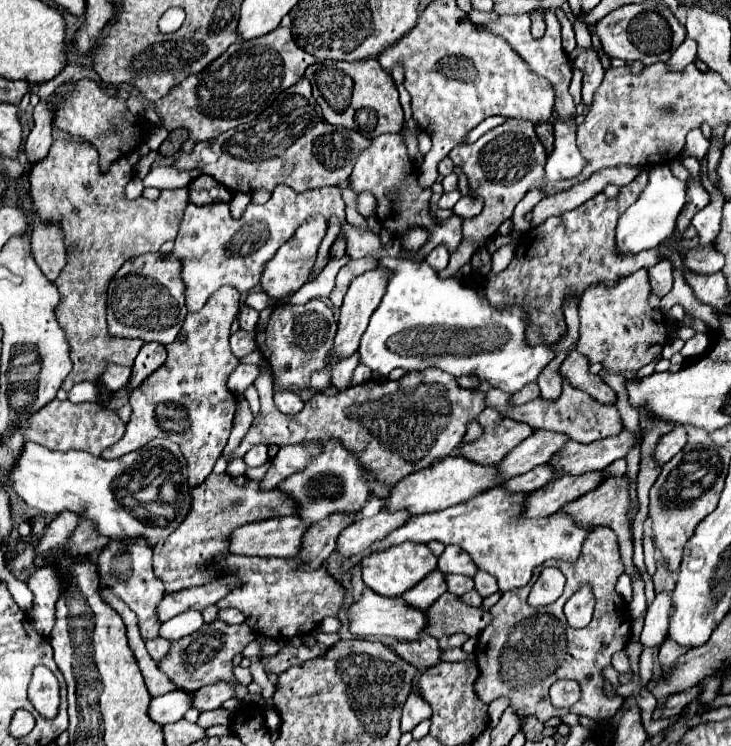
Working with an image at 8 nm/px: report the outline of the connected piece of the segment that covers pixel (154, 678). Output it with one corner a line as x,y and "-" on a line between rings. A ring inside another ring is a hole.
99,588
101,590
101,596
103,600
115,610
119,612
119,616
123,618
125,626
127,626
127,638
129,638
129,646
137,658
137,664
139,664
139,670
145,678
145,684
147,684
147,690
151,696
161,696
161,694
167,694
171,690
175,690
175,684
157,668
157,664
153,662
153,658
149,656
147,648
145,648
145,640
141,638
139,634
139,628
137,628
137,618
135,614
129,610
129,606
119,600
109,588

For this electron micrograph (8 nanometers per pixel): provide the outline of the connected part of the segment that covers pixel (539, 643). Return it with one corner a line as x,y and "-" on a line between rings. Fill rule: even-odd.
599,526
593,530
593,534
583,542
583,550
581,556
577,560
577,564
567,564
561,560
547,560
547,566
557,566
565,578
565,590
563,594
547,606
529,606
527,604
527,596
531,590
531,582
519,590
509,590
501,596
501,600
491,608
493,612
493,622
487,626
487,630
483,630
479,634
479,642
475,646
475,660
477,666
481,670
481,678
477,680
475,692
483,702
491,702
495,698
501,696
509,696
511,698
511,706
521,714
521,716
537,716
541,722
553,718
553,716
565,716
567,712
575,712
581,716
589,716
597,722
609,722
611,716
621,708
621,700
623,696
613,694
607,696
605,694
605,676
603,670
607,666
611,666
611,656
619,650
623,650
629,644
631,638
631,614
629,614
629,606
627,602
621,598
621,594
615,590
617,578
623,574
623,564
621,564
621,556
619,556
619,548
617,548
617,538
615,532
607,526
-
583,584
589,584
593,590
593,596
597,600
595,604
595,614
593,620
585,626
585,628
571,628
565,622
565,614
563,614
563,604
569,600
569,596
573,596
-
607,642
607,650
601,650
601,644
-
555,680
575,680
581,686
581,698
577,704
573,704
571,708
555,708
549,700
549,686

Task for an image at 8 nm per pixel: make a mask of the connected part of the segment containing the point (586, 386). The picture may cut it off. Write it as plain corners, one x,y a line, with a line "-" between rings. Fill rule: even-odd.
573,350
563,364
559,366
559,374
563,380
567,380
571,386
577,386
579,390
587,392
589,396
597,398
599,402
607,402
613,404
615,402
615,392
595,374
589,372
589,360
583,358
583,354
579,354
577,350

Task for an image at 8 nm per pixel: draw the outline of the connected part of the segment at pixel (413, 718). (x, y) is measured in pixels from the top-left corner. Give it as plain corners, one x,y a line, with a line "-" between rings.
413,686
411,694
403,706
403,718
401,718
401,730
413,730
421,720
431,718
431,706
427,706
427,702
423,702
423,696
419,694
419,688

